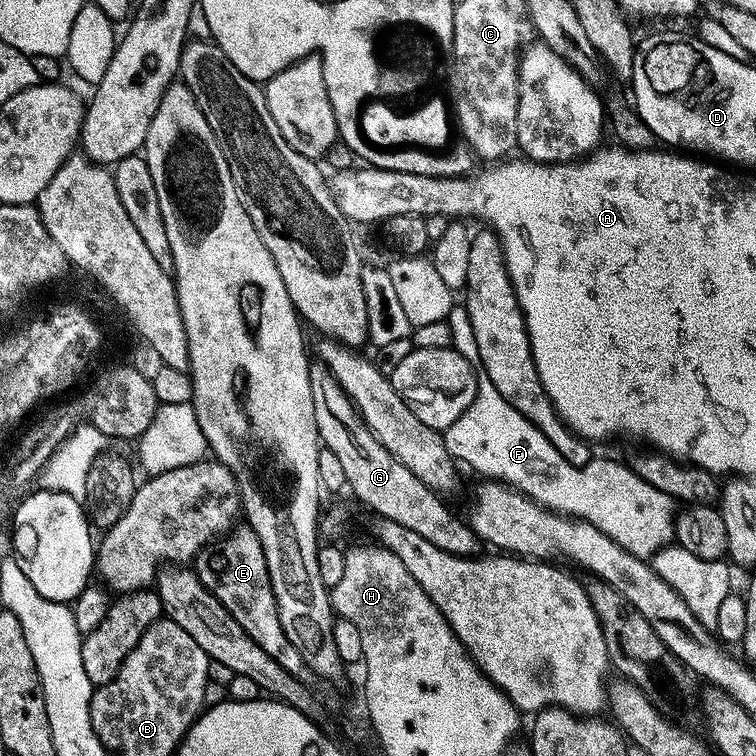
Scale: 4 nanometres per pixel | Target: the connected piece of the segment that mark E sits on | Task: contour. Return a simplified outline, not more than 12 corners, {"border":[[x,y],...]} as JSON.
{"border":[[258,534],[209,543],[194,571],[292,676],[304,656],[282,630]]}

